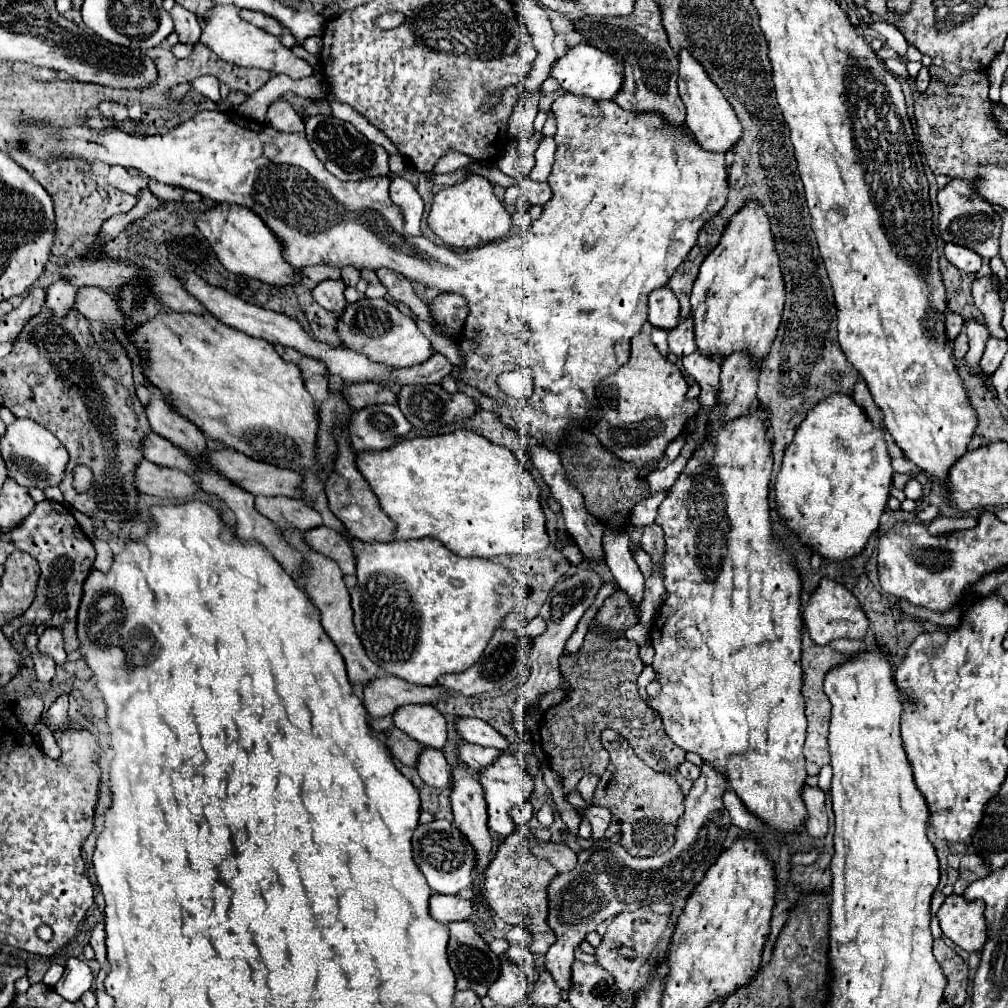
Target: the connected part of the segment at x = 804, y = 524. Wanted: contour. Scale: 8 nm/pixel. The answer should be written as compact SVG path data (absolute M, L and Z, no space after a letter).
M839 392L823 398L821 404L815 404L815 408L807 412L807 418L799 424L793 442L785 450L775 492L777 508L781 516L789 520L789 526L797 530L805 542L819 550L827 560L843 560L859 554L865 548L869 536L879 528L879 518L887 508L891 486L893 468L885 430L873 426L853 396Z

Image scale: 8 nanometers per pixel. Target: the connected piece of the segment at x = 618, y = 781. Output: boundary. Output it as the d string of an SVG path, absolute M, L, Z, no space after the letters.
M605 729L601 733L601 742L603 748L611 754L611 764L607 766L607 770L601 776L601 782L593 794L593 804L595 806L603 806L609 808L613 818L611 824L605 832L605 838L609 842L615 844L623 844L623 848L631 854L631 856L655 856L659 852L667 852L667 848L671 848L673 844L673 834L675 834L675 826L679 816L683 814L683 792L679 788L679 784L673 780L671 774L667 772L655 772L651 770L635 752L633 748L627 744L627 740L623 740L619 733L612 729Z

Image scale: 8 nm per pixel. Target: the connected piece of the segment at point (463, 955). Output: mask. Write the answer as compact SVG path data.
M451 922L449 928L449 964L457 978L457 990L473 990L481 998L487 994L489 986L499 978L501 974L501 960L495 952L491 952L489 944L483 940L483 936L477 932L477 928L471 922Z

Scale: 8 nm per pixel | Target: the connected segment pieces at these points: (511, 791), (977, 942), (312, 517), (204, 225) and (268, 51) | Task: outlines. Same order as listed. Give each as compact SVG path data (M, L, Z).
M511 752L501 754L495 764L491 764L491 768L487 768L485 772L479 774L479 782L485 790L485 800L487 800L487 810L489 810L489 830L501 834L501 836L509 836L515 832L515 822L511 818L511 810L521 804L527 802L533 796L535 790L535 780L529 774L527 766Z
M951 894L945 898L937 916L943 934L951 938L955 946L967 952L981 952L987 940L987 922L983 912L983 900L969 902L959 894Z
M257 496L255 498L255 508L267 516L269 520L273 520L277 526L285 528L285 526L295 526L297 530L309 530L309 528L317 528L323 524L321 514L311 508L305 500L293 500L293 498L285 498L285 496Z
M217 204L205 214L201 214L201 218L197 218L197 228L209 240L219 262L229 272L245 276L245 278L255 278L271 286L299 284L299 278L301 278L299 270L283 258L283 242L251 208L233 206L233 204Z
M213 4L207 10L207 16L199 18L199 22L201 22L201 42L207 44L225 62L251 66L251 68L263 68L273 74L287 74L293 80L301 80L313 74L313 66L297 58L289 48L285 48L279 42L279 38L259 30L251 22L245 22L239 16L239 8L235 4Z

